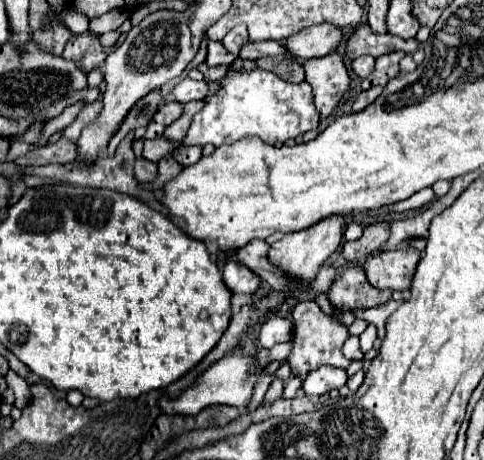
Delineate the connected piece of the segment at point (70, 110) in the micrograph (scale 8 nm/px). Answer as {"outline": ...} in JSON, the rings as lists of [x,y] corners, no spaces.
{"outline":[[[78,101],[74,105],[65,108],[58,117],[47,121],[45,130],[43,130],[43,136],[41,136],[41,140],[37,142],[37,146],[45,146],[47,140],[49,140],[55,132],[59,132],[59,130],[63,130],[70,125],[85,106],[86,103]]]}

